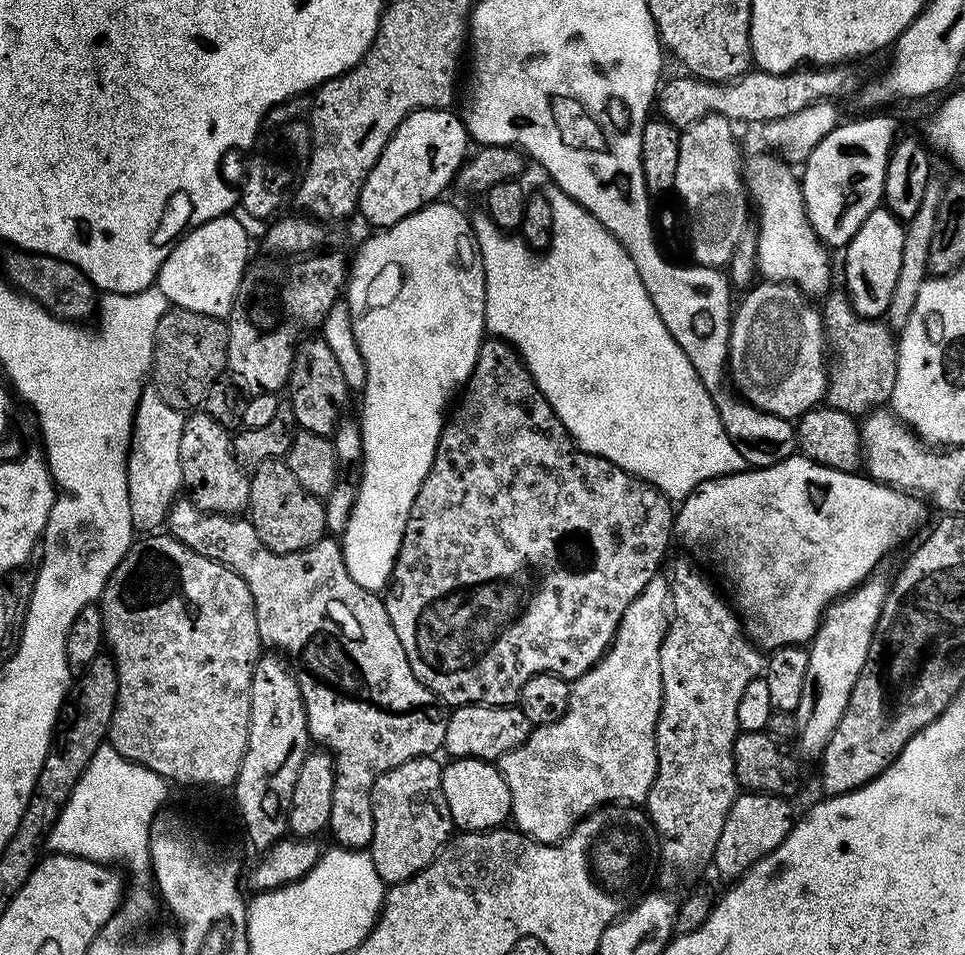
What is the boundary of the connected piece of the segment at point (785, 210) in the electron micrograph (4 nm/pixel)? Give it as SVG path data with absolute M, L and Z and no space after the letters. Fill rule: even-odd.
M779 155L752 156L743 161L742 175L751 203L760 211L760 221L755 221L756 252L755 271L765 281L793 284L809 297L823 297L833 287L832 268L828 265L829 249L816 236L808 221L804 205L804 189L791 167Z

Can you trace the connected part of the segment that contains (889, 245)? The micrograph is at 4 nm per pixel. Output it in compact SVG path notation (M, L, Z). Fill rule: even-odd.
M884 206L873 208L871 214L858 226L854 238L843 249L844 283L842 288L848 295L857 315L868 321L883 317L890 306L891 294L902 266L905 225Z

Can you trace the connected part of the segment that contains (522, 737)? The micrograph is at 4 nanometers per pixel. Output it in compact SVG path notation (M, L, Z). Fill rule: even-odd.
M461 704L448 713L446 738L443 751L449 757L478 758L479 760L499 761L502 754L522 746L532 733L533 724L518 706L511 704Z

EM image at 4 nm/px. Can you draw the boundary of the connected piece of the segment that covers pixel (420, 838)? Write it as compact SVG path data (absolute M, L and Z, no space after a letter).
M435 755L415 756L402 766L394 766L386 770L374 782L372 787L372 809L374 810L374 834L370 851L374 858L374 870L385 878L409 878L437 859L441 848L448 843L454 832L454 825L450 818L450 806L446 806L446 794L442 794L441 761L436 761Z

